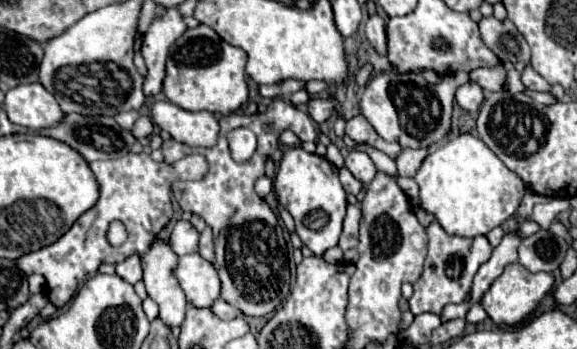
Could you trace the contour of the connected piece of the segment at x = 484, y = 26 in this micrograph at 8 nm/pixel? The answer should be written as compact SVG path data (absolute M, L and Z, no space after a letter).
M483 17L479 23L479 29L485 45L501 61L529 63L529 45L509 19L497 21L495 17Z

